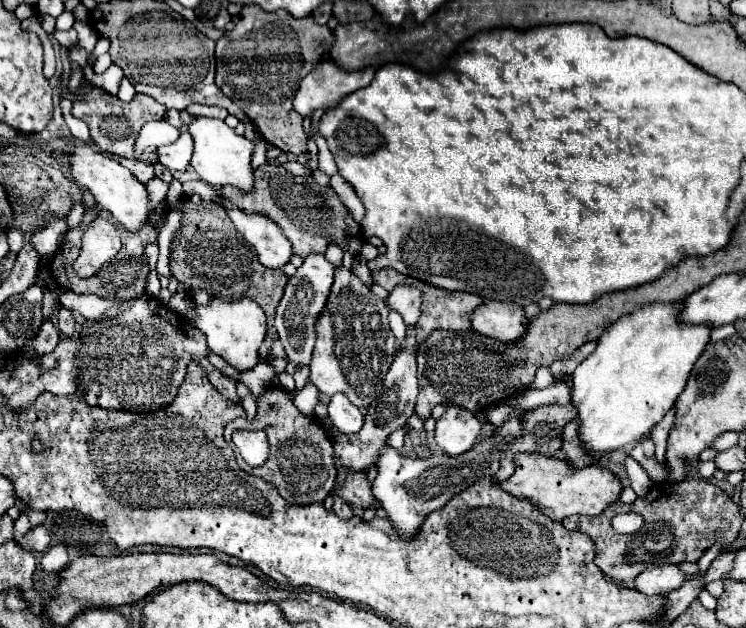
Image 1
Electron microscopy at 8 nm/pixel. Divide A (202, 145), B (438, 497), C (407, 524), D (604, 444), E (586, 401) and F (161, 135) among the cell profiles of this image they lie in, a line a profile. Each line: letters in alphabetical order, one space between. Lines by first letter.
A
B C
D E
F

